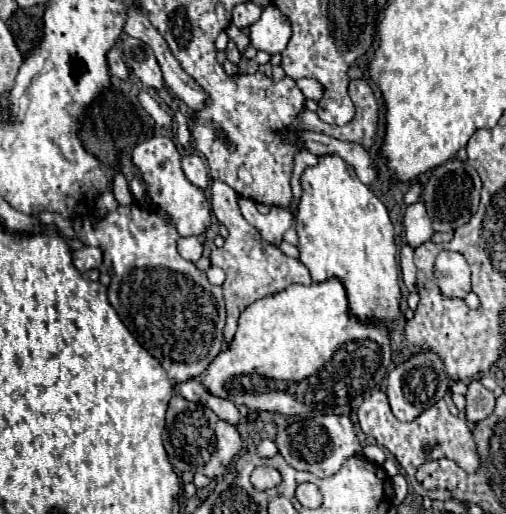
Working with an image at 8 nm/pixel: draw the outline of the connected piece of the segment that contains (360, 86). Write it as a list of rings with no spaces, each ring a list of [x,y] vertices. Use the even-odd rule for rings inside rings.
[[[354,79],[348,87],[350,99],[356,107],[356,115],[346,127],[338,125],[328,125],[322,119],[314,121],[314,111],[304,109],[302,111],[302,125],[308,131],[320,131],[324,135],[336,137],[340,141],[354,141],[366,147],[372,147],[376,143],[376,133],[378,133],[378,103],[376,97],[364,79]]]

